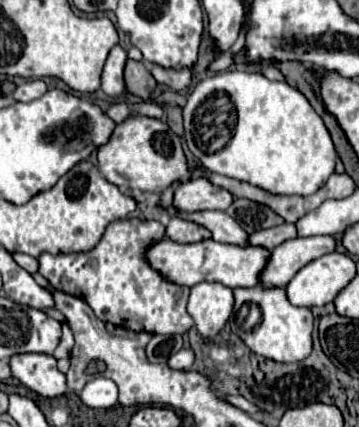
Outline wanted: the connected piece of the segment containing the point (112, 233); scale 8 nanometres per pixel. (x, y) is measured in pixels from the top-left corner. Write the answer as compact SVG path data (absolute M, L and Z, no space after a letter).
M125 218L115 220L107 226L99 244L89 252L73 254L41 254L39 274L61 292L83 298L95 316L103 322L133 330L133 332L151 332L151 334L185 334L193 326L193 318L187 312L187 286L173 286L165 282L159 274L149 270L141 250L153 240L163 238L163 226L155 220Z

